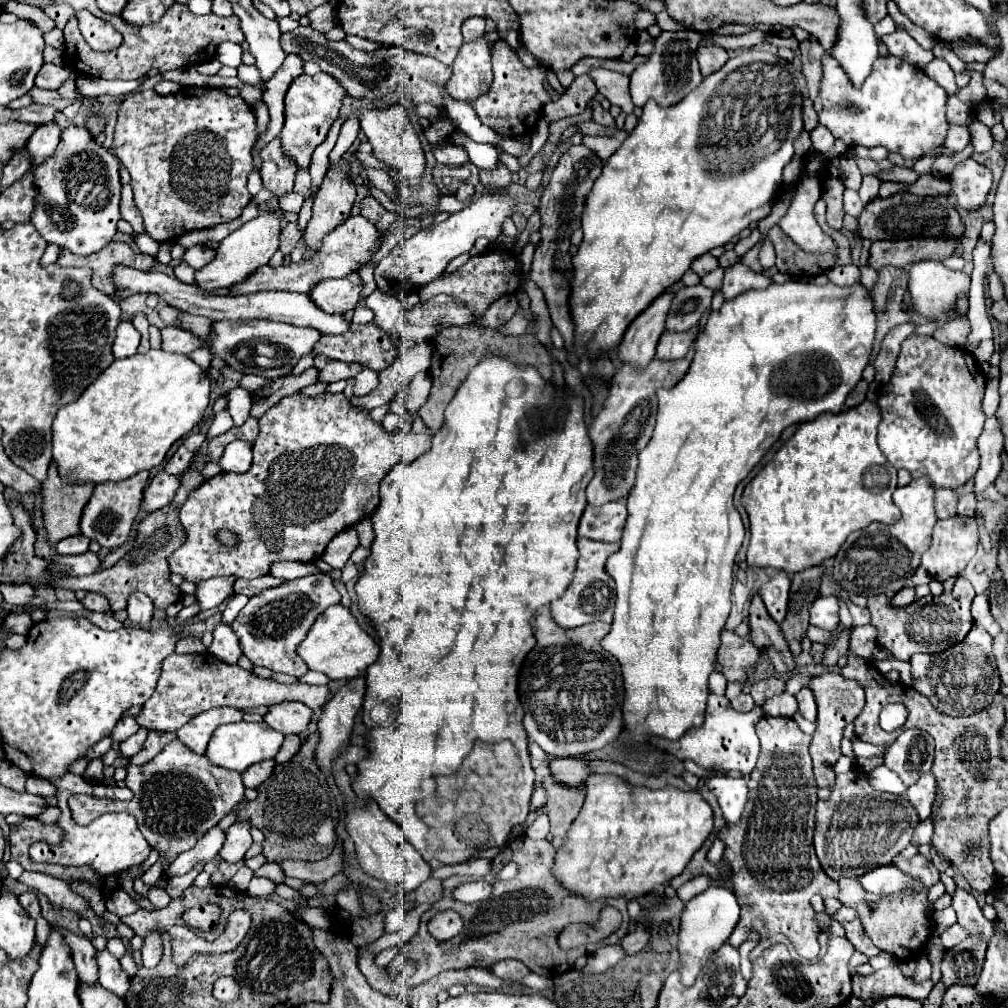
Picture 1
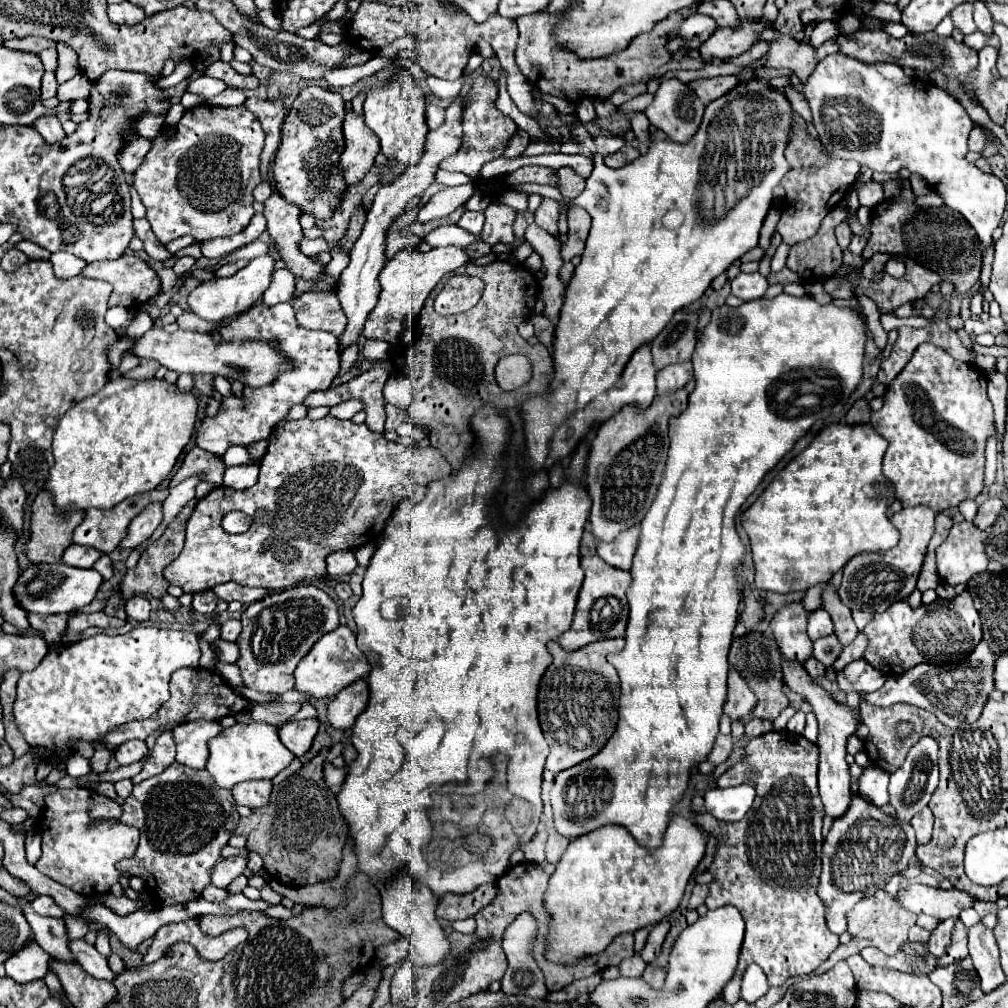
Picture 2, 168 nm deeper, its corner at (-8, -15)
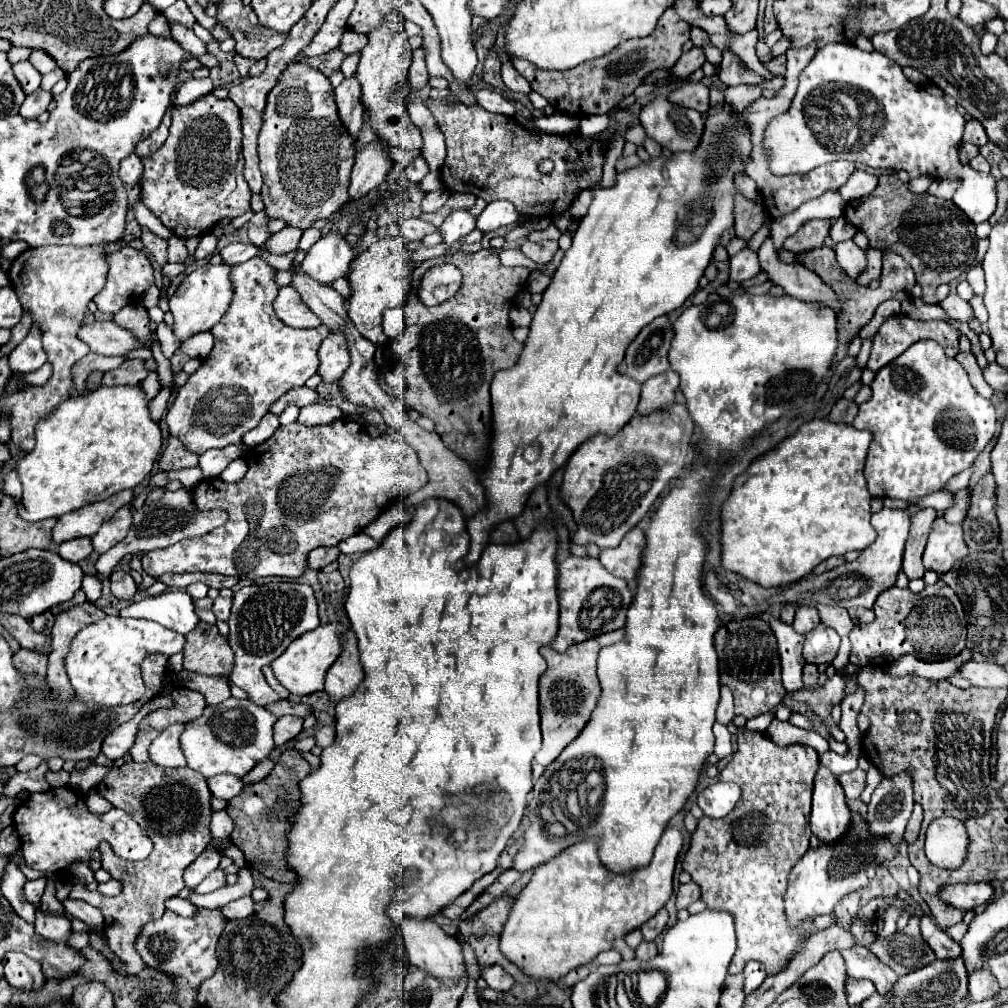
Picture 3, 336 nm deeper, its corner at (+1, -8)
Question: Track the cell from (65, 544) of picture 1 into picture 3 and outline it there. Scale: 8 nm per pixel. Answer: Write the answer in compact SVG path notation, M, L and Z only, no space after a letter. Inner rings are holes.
M76 538L70 542L62 542L58 546L58 554L64 560L72 560L72 562L82 562L84 558L88 558L92 554L92 544L90 538Z

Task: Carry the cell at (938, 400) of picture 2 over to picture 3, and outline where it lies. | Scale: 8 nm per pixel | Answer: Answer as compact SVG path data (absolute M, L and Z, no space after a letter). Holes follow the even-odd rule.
M920 340L900 354L892 364L886 364L876 372L870 384L872 398L858 406L858 414L852 422L858 430L872 432L868 448L864 478L868 492L874 498L900 498L912 504L916 498L940 490L948 478L972 466L978 452L992 440L996 428L996 414L990 400L982 398L968 380L966 370L954 358L948 358L940 344L934 340Z

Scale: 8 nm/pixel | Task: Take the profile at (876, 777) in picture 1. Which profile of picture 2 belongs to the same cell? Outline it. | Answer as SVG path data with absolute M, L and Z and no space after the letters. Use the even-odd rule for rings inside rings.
M869 765L865 773L859 777L859 795L877 807L883 807L889 803L887 785L889 785L889 773L883 773L881 769Z

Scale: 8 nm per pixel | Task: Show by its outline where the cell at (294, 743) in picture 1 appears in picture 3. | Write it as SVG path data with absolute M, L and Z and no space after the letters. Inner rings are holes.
M262 760L256 768L252 768L252 772L250 772L248 776L244 776L244 782L246 782L246 784L256 784L256 782L260 782L260 780L264 780L264 778L270 774L272 768L274 768L274 762L272 762L272 760Z

